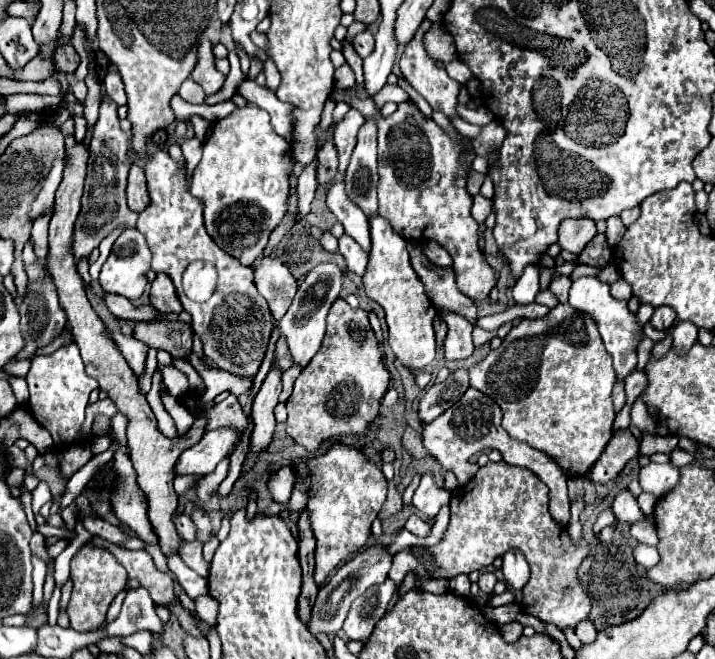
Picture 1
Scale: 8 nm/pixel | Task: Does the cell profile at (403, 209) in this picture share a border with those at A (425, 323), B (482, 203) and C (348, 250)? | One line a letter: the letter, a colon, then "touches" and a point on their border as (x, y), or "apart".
A: touches (392, 227)
B: touches (471, 212)
C: apart

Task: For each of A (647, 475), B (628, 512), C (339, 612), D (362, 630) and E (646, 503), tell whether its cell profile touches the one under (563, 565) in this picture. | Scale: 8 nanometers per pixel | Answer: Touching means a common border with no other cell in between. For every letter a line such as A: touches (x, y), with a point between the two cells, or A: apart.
A: apart
B: apart
C: touches (391, 565)
D: touches (393, 580)
E: apart

